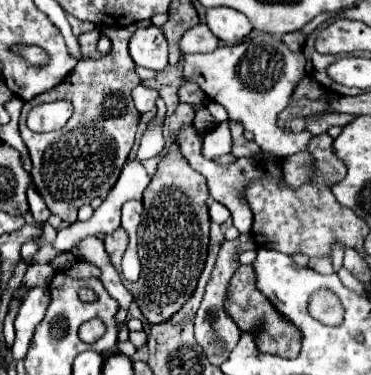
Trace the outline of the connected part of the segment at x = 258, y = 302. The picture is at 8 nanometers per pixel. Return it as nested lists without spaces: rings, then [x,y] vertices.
[[[240,266],[228,286],[228,300],[224,300],[224,310],[228,310],[228,316],[232,316],[232,320],[236,322],[236,326],[240,330],[256,330],[258,332],[258,350],[260,352],[270,352],[270,354],[278,354],[282,358],[296,358],[300,352],[300,332],[286,322],[276,310],[274,306],[264,298],[264,294],[260,294],[256,290],[254,284],[254,270],[252,266]]]

